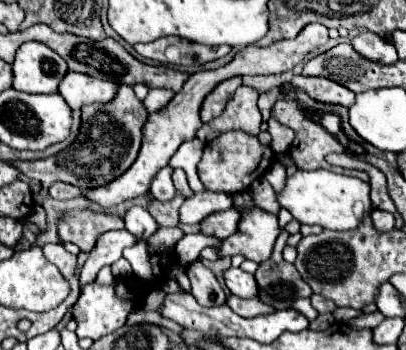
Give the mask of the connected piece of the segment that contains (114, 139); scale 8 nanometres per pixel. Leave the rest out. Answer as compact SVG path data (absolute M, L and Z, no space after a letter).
M119 86L119 92L111 104L91 104L83 108L81 134L67 150L53 158L19 162L17 166L27 178L39 180L45 188L59 180L79 186L81 190L103 186L125 174L137 158L141 148L141 130L147 118L149 112L145 112L143 102L135 96L133 86Z

